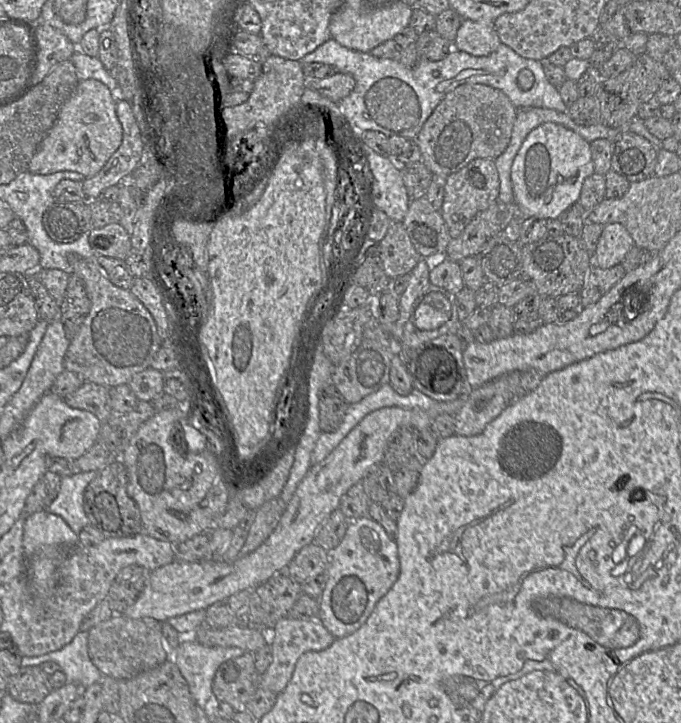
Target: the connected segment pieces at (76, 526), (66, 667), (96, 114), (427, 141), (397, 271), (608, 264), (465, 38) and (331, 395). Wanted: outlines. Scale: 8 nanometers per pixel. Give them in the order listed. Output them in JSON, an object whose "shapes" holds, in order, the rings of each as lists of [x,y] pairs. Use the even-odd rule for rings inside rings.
{"shapes":[[[[85,472],[75,475],[67,475],[58,480],[57,495],[56,498],[45,507],[47,512],[58,515],[65,520],[69,527],[77,535],[82,529],[88,525],[91,525],[90,520],[86,516],[83,508],[84,491],[88,484],[97,476],[97,472]]],[[[88,631],[78,632],[73,640],[60,650],[21,658],[22,667],[40,666],[44,662],[57,663],[66,675],[67,683],[76,683],[82,688],[100,683],[103,678],[88,654]]],[[[96,79],[80,80],[63,104],[58,117],[45,138],[39,144],[28,165],[33,174],[47,175],[59,171],[74,171],[85,178],[96,175],[117,151],[122,142],[122,126],[116,114],[117,96]]],[[[484,84],[460,85],[437,105],[413,140],[434,176],[449,176],[479,158],[496,159],[507,148],[518,109],[501,90]]],[[[403,222],[391,223],[385,237],[378,243],[378,256],[390,279],[410,273],[422,259]]],[[[607,224],[593,253],[593,265],[608,269],[621,264],[634,245],[632,236],[622,224]]],[[[463,20],[453,43],[453,49],[473,56],[487,56],[494,52],[501,41],[493,23]]],[[[332,382],[319,391],[319,425],[322,432],[334,432],[342,423],[350,404]]]]}

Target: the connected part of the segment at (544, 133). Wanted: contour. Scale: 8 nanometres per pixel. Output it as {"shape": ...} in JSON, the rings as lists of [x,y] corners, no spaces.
{"shape":[[[548,122],[539,125],[527,135],[511,168],[514,201],[519,207],[519,214],[524,217],[560,219],[566,210],[578,203],[585,179],[594,173],[589,142],[560,124]]]}

